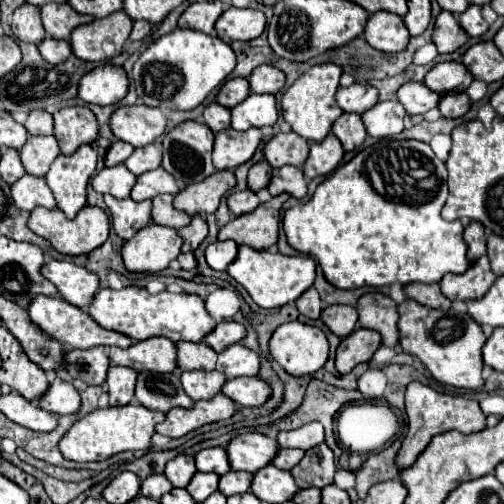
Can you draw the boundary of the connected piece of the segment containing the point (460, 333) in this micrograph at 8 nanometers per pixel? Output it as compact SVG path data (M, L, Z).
M404 300L400 304L400 346L404 352L420 358L420 362L428 368L434 380L456 386L456 388L470 388L478 390L484 386L482 378L482 346L486 344L486 336L476 324L470 314L450 310L428 310L426 306Z

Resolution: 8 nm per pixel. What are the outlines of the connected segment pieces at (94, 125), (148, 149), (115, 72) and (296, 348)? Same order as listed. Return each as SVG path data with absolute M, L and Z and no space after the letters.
M70 106L54 114L56 140L64 156L74 154L80 146L92 144L98 138L98 122L90 108Z
M148 144L148 146L144 146L144 148L136 148L136 150L132 152L132 156L130 156L124 164L126 164L126 168L128 168L132 174L140 176L140 174L144 174L144 172L148 172L148 170L158 168L160 162L162 162L162 154L160 154L160 150L156 148L156 144Z
M104 64L88 72L78 86L78 96L88 104L116 104L128 94L128 76L124 68Z
M286 322L270 338L270 356L292 376L320 370L328 360L328 340L318 326Z

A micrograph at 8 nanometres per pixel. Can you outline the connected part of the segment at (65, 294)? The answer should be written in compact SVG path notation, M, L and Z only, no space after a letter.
M50 260L40 272L58 288L58 294L64 300L78 308L86 308L98 292L98 276L72 262Z

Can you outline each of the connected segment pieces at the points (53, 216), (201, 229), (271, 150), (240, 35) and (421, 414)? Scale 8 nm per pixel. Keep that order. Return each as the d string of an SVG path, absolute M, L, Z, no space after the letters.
M84 206L74 220L68 220L64 216L62 210L54 208L54 210L48 210L48 208L36 208L32 210L32 216L28 220L28 226L34 234L46 238L60 254L68 254L68 256L80 256L80 254L90 254L94 248L102 246L108 238L108 232L110 232L110 220L106 216L104 210L96 208L96 206Z
M194 214L192 220L190 220L190 224L184 226L184 228L180 228L178 232L180 232L180 236L184 238L182 252L192 252L192 250L196 250L196 248L202 244L202 240L206 238L208 226L206 226L206 222L204 222L198 214Z
M280 132L270 142L266 142L264 156L272 168L280 168L286 164L302 168L308 158L308 150L310 150L308 142L302 136L298 136L294 132L290 132L290 134Z
M230 6L216 22L216 32L222 40L252 40L258 38L266 28L266 16L252 8Z
M420 382L408 384L408 390L406 390L406 414L408 414L408 434L402 440L402 446L400 446L398 454L396 454L396 466L400 470L408 468L418 458L418 454L428 446L432 436L436 436L440 432L448 432L448 430L458 430L462 434L480 432L484 428L484 422L486 422L486 416L482 414L476 400L440 394L440 392L428 388L424 384L420 384Z

